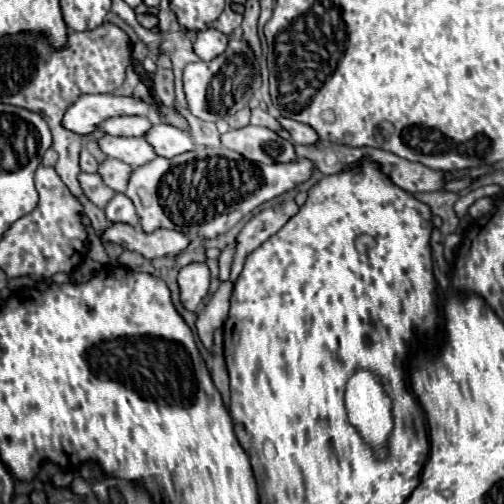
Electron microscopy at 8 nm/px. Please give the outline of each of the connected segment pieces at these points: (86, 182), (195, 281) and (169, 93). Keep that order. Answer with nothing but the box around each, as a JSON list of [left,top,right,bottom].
[[79,173,115,209],[177,263,209,311],[153,53,173,107]]

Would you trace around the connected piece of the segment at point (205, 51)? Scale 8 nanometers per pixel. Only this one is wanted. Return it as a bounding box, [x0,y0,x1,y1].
[193,27,229,61]

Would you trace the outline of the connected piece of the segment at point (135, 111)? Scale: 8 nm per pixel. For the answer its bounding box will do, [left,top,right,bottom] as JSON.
[63,95,149,135]

